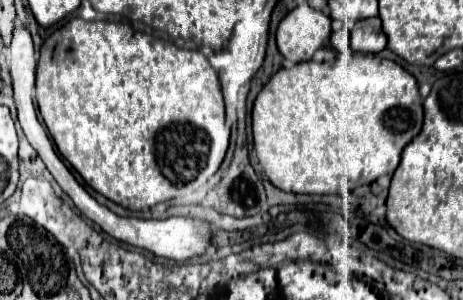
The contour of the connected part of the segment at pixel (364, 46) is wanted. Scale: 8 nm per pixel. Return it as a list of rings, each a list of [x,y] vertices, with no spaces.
[[[364,18],[352,28],[352,50],[362,54],[376,54],[386,48],[386,36],[378,18]]]

